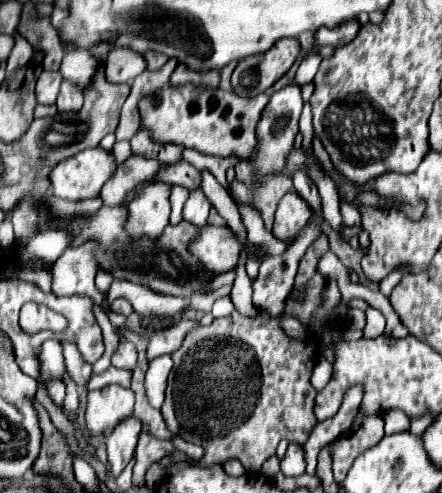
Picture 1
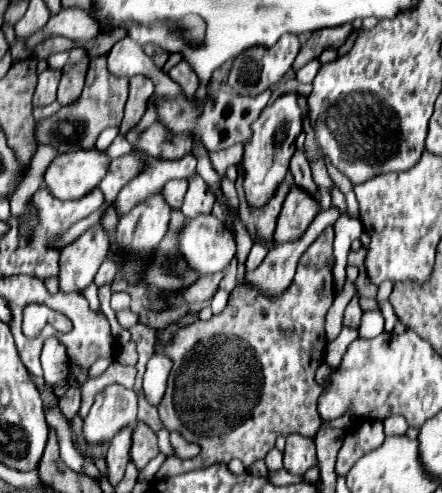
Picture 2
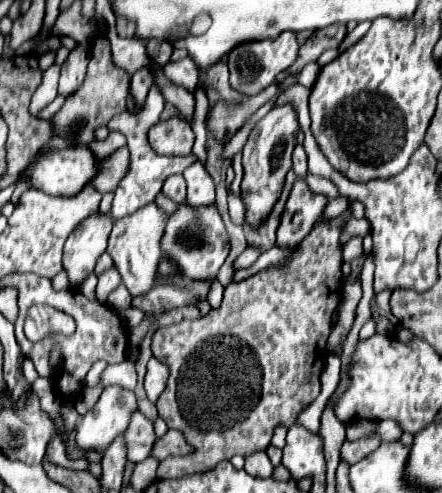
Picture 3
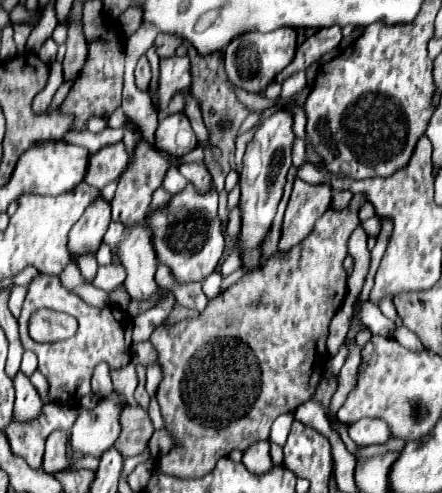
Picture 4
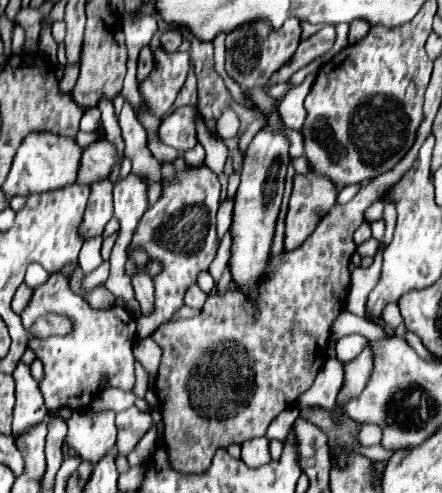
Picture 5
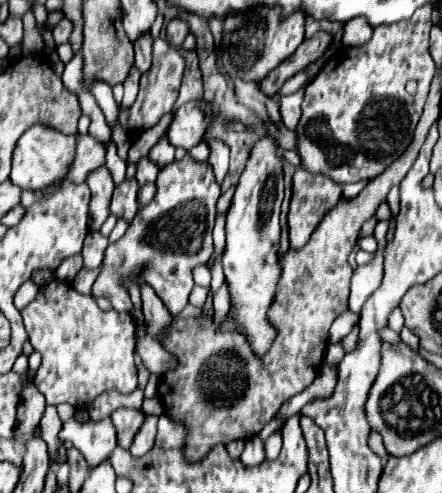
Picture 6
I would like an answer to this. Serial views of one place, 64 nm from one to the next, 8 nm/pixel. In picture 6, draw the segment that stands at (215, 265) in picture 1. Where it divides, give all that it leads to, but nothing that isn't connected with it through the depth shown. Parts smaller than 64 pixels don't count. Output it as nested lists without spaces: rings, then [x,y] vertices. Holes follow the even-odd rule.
[[[188,154],[182,160],[174,160],[168,166],[164,166],[156,180],[156,196],[150,204],[142,206],[138,214],[134,216],[132,224],[128,226],[126,234],[112,242],[106,248],[104,262],[100,266],[100,274],[92,286],[94,298],[108,298],[112,308],[118,312],[130,310],[130,294],[124,286],[126,280],[136,284],[148,284],[154,288],[154,292],[168,304],[168,310],[178,316],[180,310],[188,304],[188,296],[192,292],[194,280],[192,280],[192,268],[196,264],[206,264],[212,254],[212,228],[216,218],[216,200],[220,196],[220,186],[214,180],[214,170],[208,162],[196,162]]]

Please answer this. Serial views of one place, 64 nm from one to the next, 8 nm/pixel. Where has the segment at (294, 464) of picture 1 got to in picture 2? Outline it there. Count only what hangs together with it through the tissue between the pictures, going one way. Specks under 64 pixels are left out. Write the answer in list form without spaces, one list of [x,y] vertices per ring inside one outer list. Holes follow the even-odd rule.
[[[292,432],[286,436],[286,450],[284,450],[284,468],[290,474],[302,476],[308,468],[318,466],[318,456],[316,456],[316,444],[314,438],[310,436],[300,436]]]

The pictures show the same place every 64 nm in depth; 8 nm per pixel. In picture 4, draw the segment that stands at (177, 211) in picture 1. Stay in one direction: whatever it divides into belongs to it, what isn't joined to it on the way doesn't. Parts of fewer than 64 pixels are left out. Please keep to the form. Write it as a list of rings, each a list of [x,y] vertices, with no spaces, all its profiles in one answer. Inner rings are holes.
[[[168,168],[166,176],[164,176],[164,182],[162,182],[164,190],[170,192],[170,194],[176,194],[184,188],[184,184],[186,184],[186,178],[178,172],[178,168]]]

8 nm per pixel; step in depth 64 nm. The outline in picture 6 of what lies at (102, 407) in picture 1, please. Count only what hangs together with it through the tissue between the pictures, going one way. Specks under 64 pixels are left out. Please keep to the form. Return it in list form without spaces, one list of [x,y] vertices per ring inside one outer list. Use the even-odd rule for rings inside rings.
[[[70,418],[62,424],[62,430],[58,434],[64,442],[74,444],[82,452],[82,456],[88,462],[88,468],[96,468],[100,462],[108,460],[112,450],[116,448],[116,430],[110,422],[110,418],[104,418],[100,422],[78,422]]]

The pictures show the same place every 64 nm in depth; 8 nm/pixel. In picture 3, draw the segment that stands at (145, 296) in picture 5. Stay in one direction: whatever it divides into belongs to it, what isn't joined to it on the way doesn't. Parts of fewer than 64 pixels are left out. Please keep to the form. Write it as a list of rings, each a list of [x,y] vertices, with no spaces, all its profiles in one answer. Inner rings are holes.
[[[150,204],[148,208],[142,208],[140,212],[126,216],[124,220],[116,220],[112,226],[106,250],[112,256],[118,272],[122,274],[122,284],[128,288],[132,296],[146,294],[156,284],[158,264],[162,260],[160,236],[164,232],[164,224],[166,224],[166,214],[162,214],[156,208],[156,204]]]

